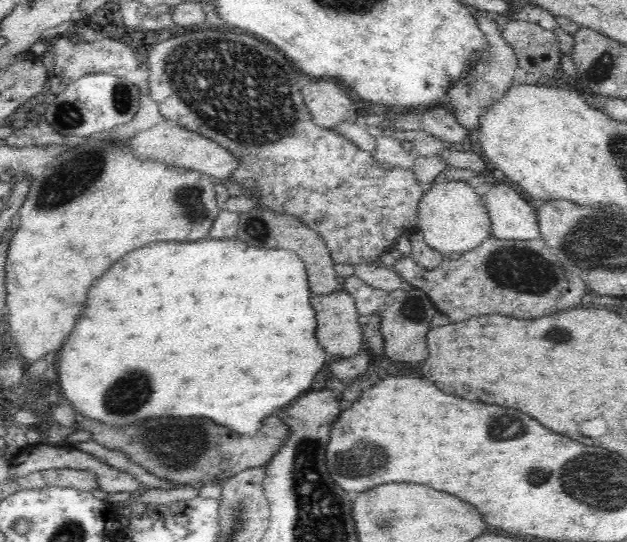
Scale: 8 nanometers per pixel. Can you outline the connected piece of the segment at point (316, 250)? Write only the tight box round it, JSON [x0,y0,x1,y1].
[236,203,340,294]

